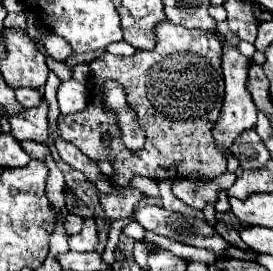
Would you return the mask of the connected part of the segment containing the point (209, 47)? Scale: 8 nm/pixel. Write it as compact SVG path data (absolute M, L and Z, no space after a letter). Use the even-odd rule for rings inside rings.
M160 22L156 26L158 42L150 52L136 52L136 56L124 58L104 52L94 58L90 66L90 76L94 84L104 80L118 80L126 90L126 100L140 116L140 128L146 132L146 146L142 152L130 152L120 140L120 128L116 128L116 118L102 108L100 96L90 96L86 110L78 114L60 116L58 132L62 140L72 142L88 158L96 154L110 158L116 164L116 178L112 186L116 192L100 194L100 204L106 218L104 234L108 236L108 224L120 218L130 218L138 200L144 196L136 190L124 190L132 176L146 176L154 180L176 180L200 174L204 178L216 178L226 172L226 156L218 150L212 138L212 124L220 116L224 78L222 78L222 44L214 32L188 30L172 22ZM102 134L112 136L112 146L106 148L100 142Z

